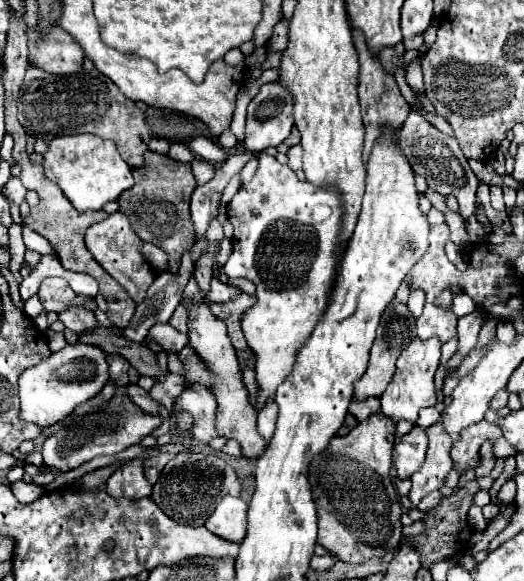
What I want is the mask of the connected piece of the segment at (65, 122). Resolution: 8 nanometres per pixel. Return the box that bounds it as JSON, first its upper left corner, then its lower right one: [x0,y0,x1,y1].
[17,66,151,168]

